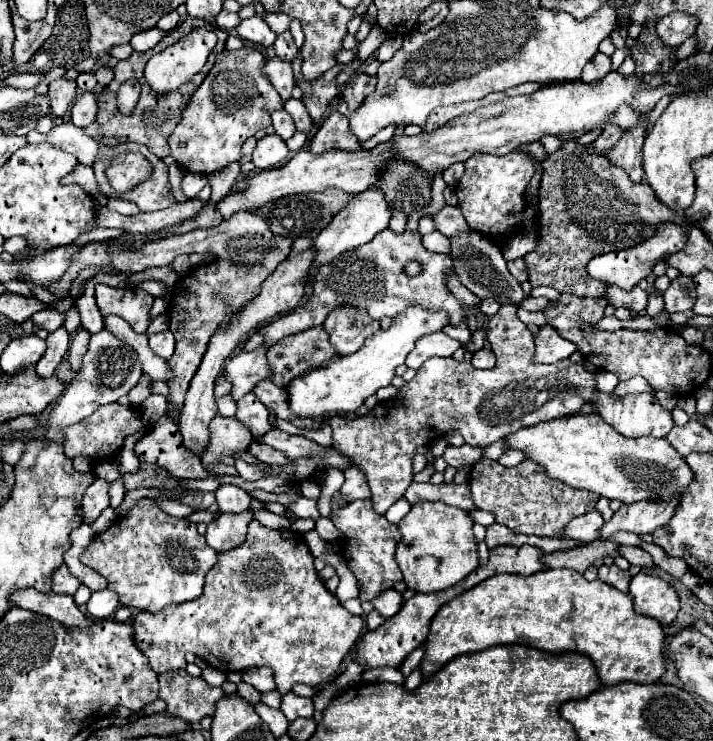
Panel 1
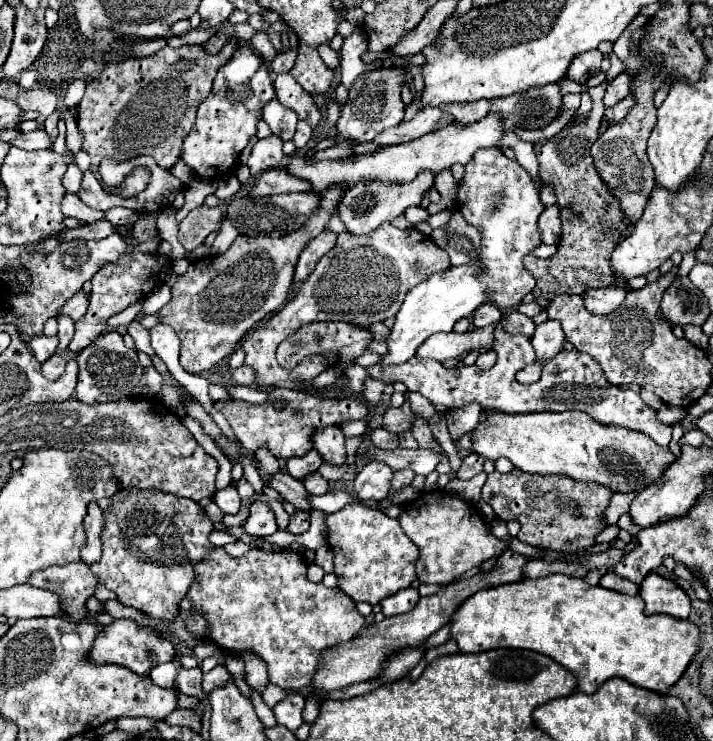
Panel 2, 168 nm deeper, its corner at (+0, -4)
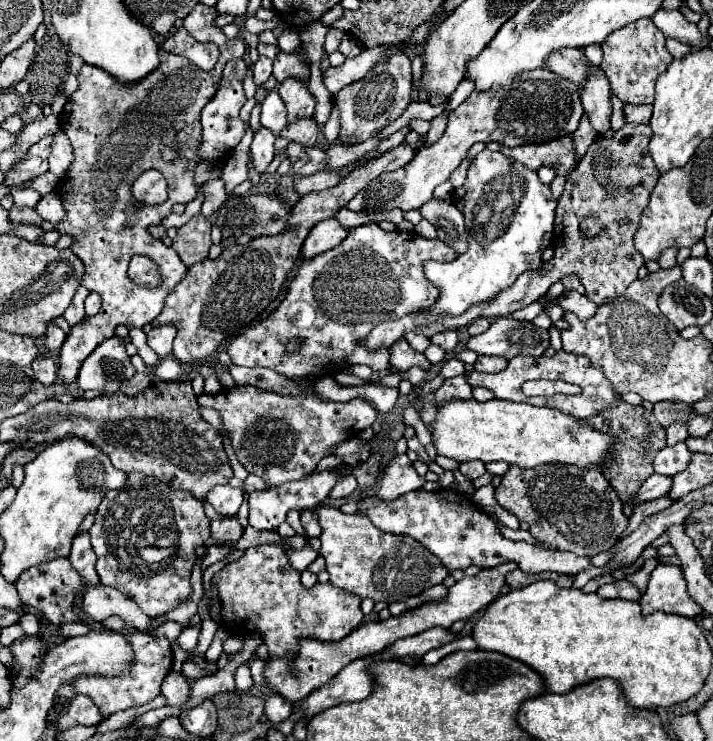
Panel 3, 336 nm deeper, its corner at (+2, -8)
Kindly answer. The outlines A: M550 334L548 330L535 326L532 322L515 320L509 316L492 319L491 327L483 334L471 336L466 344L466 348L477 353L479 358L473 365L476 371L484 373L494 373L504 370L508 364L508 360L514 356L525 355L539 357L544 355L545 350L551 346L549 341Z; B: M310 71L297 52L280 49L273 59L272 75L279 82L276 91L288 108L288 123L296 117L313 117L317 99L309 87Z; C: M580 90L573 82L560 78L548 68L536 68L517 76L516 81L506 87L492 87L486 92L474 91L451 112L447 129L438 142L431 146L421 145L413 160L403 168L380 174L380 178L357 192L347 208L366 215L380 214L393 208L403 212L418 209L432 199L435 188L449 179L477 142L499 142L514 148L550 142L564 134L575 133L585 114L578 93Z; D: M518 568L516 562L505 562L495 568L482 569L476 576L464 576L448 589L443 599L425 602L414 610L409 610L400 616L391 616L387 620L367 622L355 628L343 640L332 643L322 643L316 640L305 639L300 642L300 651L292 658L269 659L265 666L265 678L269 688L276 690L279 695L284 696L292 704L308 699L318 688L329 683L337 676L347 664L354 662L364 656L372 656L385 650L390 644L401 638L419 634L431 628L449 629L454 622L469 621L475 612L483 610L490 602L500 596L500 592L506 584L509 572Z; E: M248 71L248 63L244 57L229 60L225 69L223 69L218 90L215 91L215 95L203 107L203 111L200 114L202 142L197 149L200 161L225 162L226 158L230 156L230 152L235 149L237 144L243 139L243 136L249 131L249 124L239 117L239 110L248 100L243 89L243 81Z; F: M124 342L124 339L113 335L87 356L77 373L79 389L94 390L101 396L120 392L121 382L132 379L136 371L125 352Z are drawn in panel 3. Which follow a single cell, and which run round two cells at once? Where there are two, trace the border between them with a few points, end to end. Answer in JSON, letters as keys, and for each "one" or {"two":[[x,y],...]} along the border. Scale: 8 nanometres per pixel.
{"A":{"two":[[479,355],[502,356],[507,360]]},"B":{"two":[[308,78],[301,79],[298,76],[290,76],[279,83]]},"C":"one","D":"one","E":"one","F":"one"}

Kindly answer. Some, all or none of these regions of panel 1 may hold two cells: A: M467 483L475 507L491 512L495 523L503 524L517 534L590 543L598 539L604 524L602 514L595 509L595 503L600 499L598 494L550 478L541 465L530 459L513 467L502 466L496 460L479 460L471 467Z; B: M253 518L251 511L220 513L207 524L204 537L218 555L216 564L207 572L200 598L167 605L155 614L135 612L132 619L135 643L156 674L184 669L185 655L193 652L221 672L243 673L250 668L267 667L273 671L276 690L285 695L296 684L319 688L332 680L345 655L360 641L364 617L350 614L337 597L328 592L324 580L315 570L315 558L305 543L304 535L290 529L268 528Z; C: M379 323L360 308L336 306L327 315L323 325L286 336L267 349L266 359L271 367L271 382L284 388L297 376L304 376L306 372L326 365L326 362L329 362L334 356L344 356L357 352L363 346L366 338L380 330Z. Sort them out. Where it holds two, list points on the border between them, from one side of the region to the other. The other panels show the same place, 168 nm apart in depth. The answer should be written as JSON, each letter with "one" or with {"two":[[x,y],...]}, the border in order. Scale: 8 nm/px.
{"A":{"two":[[594,509],[592,508],[572,518],[562,529],[560,536]]},"B":{"two":[[253,519],[246,526],[243,541],[231,549],[218,554]]},"C":{"two":[[322,325],[328,336],[329,343],[337,355]]}}

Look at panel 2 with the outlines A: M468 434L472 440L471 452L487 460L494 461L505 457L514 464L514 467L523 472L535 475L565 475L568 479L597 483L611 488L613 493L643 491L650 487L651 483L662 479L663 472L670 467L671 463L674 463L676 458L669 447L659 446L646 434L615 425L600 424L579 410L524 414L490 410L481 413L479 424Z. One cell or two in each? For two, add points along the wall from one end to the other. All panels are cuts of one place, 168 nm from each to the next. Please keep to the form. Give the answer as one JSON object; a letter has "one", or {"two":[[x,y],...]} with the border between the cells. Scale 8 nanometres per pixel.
{"A":"one"}

